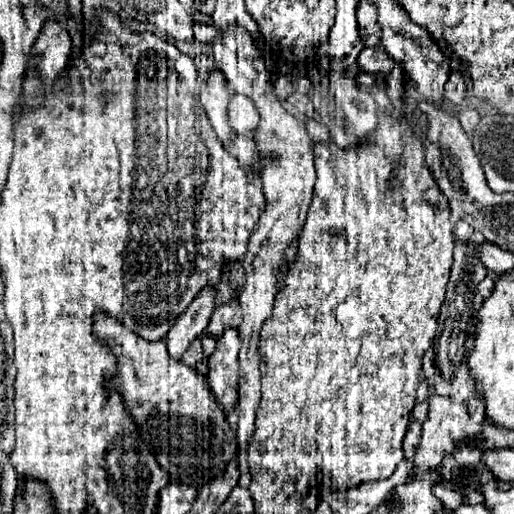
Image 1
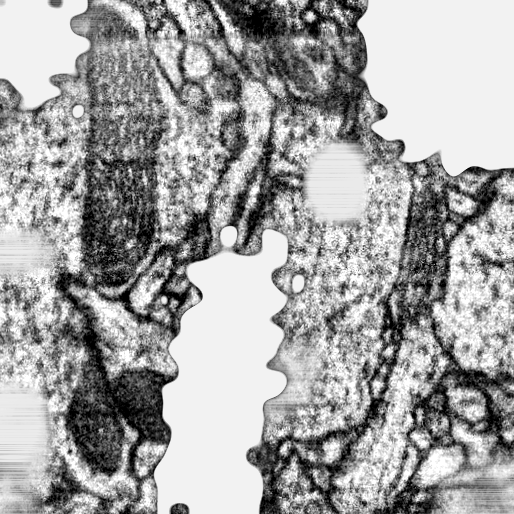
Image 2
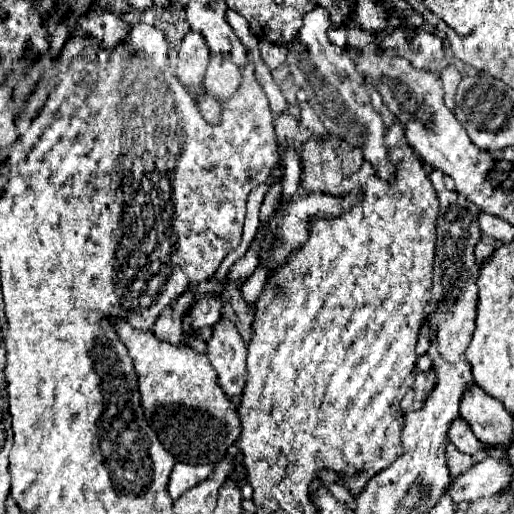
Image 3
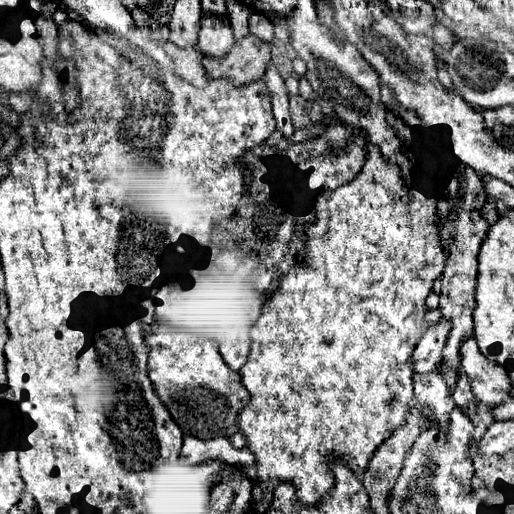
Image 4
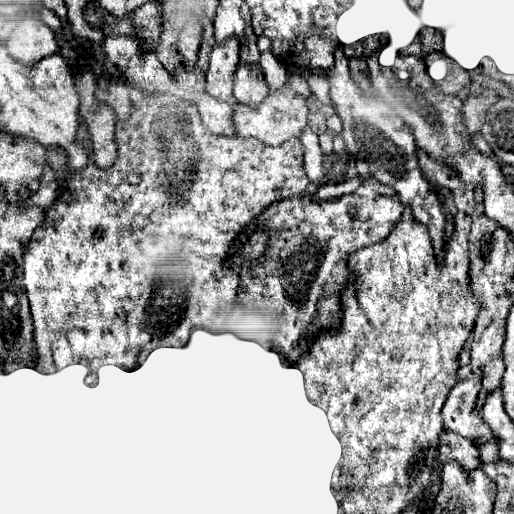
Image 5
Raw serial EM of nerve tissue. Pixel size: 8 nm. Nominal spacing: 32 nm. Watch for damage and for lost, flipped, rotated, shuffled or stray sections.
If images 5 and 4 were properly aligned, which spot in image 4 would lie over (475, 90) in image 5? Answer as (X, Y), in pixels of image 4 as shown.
(440, 30)

